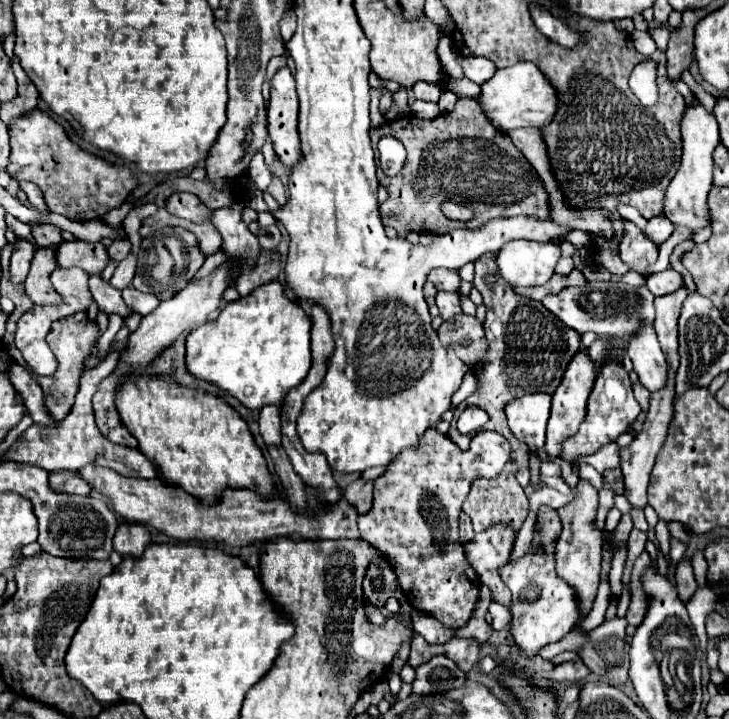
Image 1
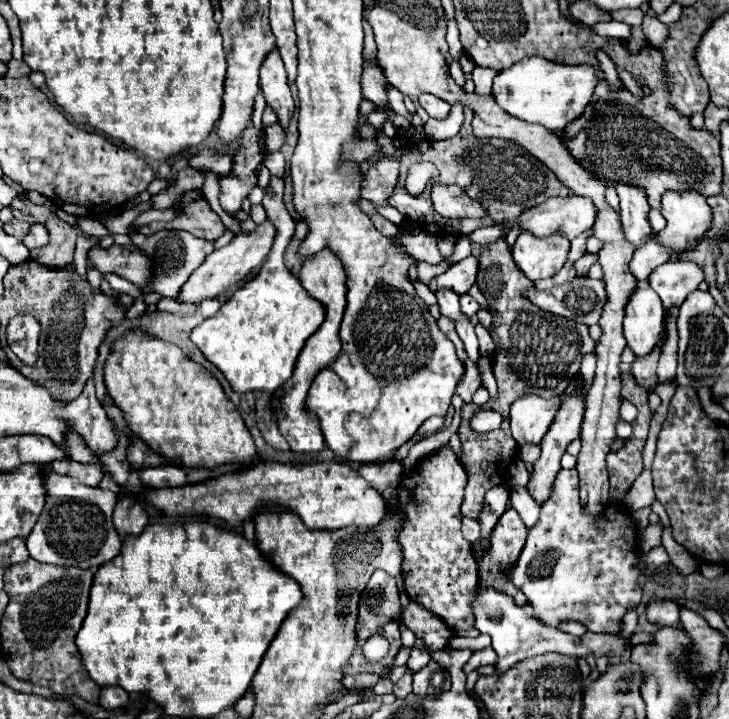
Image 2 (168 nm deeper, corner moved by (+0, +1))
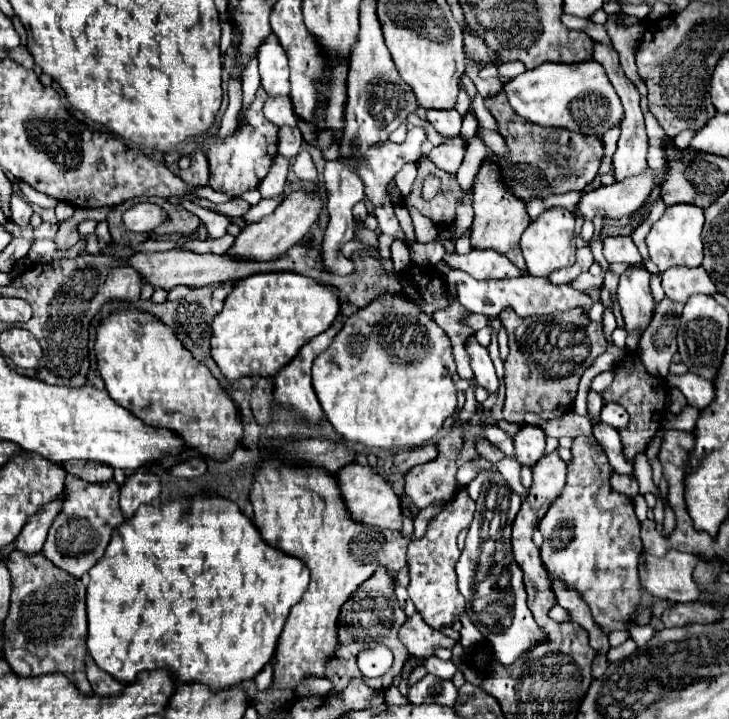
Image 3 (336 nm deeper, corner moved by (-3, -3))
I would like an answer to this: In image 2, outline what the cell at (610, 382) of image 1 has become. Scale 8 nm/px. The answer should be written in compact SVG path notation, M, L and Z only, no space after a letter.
M621 398L621 416L619 418L625 422L633 422L637 418L637 408L625 398Z

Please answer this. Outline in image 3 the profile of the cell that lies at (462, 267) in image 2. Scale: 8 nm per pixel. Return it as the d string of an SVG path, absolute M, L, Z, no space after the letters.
M472 250L468 254L446 254L446 262L452 268L468 272L476 280L492 280L492 278L518 278L528 272L518 270L506 256L494 250Z

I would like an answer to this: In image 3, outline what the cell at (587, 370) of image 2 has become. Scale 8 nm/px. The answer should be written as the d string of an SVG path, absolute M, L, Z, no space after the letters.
M590 390L587 396L587 415L592 418L598 418L603 406L601 394Z

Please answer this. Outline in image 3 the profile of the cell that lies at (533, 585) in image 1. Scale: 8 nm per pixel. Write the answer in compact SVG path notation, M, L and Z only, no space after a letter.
M578 436L572 442L572 460L568 462L568 474L562 494L554 500L554 504L548 508L546 516L540 522L540 532L544 536L542 544L542 560L550 572L550 576L556 576L564 580L568 586L576 588L586 604L592 610L594 622L604 630L626 630L626 622L636 616L636 608L640 604L640 580L638 580L638 560L642 554L642 542L640 542L640 522L634 514L634 502L632 498L612 490L610 476L614 468L608 464L608 458L604 450L594 444L594 440L586 436Z

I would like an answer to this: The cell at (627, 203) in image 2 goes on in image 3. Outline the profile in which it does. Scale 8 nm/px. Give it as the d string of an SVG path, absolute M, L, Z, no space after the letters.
M594 42L594 54L592 58L596 62L600 62L604 68L606 68L606 74L612 82L612 86L616 88L620 100L622 100L622 106L626 110L626 118L620 126L620 140L618 140L618 150L614 152L612 156L612 162L614 162L614 170L616 170L616 180L622 180L626 176L634 176L634 174L640 174L648 168L646 164L646 152L648 152L648 136L646 136L646 130L644 130L644 116L642 116L642 110L640 110L640 94L638 90L634 88L634 84L626 78L622 66L620 66L620 60L618 60L618 52L612 48L612 46L606 46L606 44L600 44L600 42Z

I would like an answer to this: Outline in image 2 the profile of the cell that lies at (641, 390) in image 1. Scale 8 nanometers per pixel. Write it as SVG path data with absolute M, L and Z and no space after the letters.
M659 342L659 346L655 348L655 352L649 358L635 358L633 368L631 368L637 384L647 388L647 390L655 390L655 386L657 386L655 368L657 368L657 358L659 358L659 348L661 348L661 342Z

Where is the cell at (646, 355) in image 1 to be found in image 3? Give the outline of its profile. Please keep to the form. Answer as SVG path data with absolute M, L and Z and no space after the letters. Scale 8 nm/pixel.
M642 262L630 264L622 272L618 284L618 302L626 322L626 330L646 330L652 320L654 300L650 294L650 272L644 268Z

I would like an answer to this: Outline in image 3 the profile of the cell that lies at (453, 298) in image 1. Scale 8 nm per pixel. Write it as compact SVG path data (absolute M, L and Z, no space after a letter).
M470 338L468 340L468 346L466 346L470 358L472 358L472 370L474 370L474 376L476 376L476 382L488 390L488 394L496 394L498 392L498 376L496 376L496 370L494 370L494 364L488 356L488 350L484 346L480 346L476 342L476 338Z

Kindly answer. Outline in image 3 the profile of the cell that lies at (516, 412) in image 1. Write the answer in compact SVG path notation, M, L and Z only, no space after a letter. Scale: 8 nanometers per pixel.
M524 426L514 436L514 454L520 466L534 466L544 456L546 434L540 426Z

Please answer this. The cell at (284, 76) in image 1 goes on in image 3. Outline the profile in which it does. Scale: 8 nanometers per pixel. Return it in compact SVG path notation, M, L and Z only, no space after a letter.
M270 34L258 48L260 60L260 78L262 86L268 96L288 96L290 82L288 82L288 56L278 44L278 38Z

